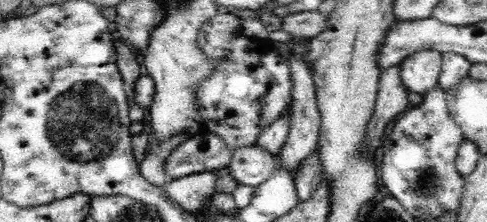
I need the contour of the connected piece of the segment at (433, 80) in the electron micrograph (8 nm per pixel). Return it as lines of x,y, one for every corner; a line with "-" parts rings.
420,50
400,62
400,76
410,92
424,94
439,86
442,55
437,50

